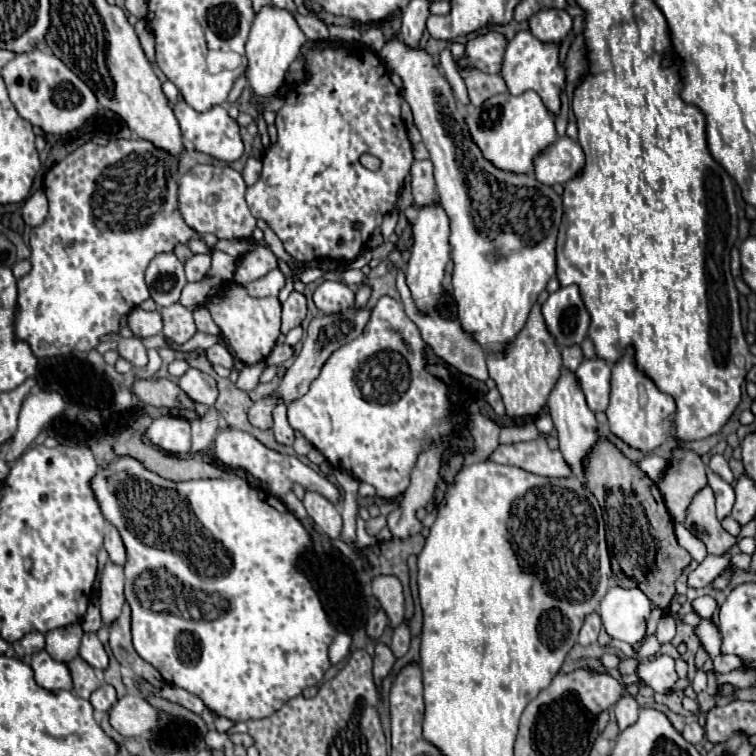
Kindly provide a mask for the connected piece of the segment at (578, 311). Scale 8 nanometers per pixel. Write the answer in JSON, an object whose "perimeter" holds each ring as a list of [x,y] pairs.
{"perimeter":[[[561,286],[543,304],[543,318],[559,346],[581,344],[589,328],[589,312],[577,286]]]}

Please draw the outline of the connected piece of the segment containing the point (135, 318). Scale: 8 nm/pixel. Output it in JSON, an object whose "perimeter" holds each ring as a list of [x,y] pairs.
{"perimeter":[[[135,308],[131,314],[129,314],[129,328],[133,330],[133,334],[137,338],[143,338],[143,336],[155,336],[155,334],[161,334],[161,328],[163,328],[163,320],[161,320],[161,312],[159,310],[141,310],[141,308]]]}

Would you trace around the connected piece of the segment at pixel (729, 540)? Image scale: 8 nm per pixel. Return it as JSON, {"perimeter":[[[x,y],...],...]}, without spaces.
{"perimeter":[[[709,484],[693,496],[683,526],[691,526],[691,532],[707,546],[709,554],[723,554],[739,542],[739,538],[733,538],[721,528],[721,522],[715,516],[715,498]]]}

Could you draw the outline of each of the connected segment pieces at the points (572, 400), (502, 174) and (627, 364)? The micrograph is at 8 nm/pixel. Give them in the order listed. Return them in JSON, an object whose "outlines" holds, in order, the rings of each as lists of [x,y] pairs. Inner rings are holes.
{"outlines":[[[[561,368],[561,376],[559,376],[557,384],[553,386],[549,398],[547,398],[547,406],[549,406],[551,418],[555,422],[557,438],[559,438],[559,448],[561,448],[565,460],[573,468],[573,474],[583,476],[581,458],[585,458],[587,452],[593,448],[593,444],[599,440],[599,424],[595,420],[595,414],[589,410],[589,406],[585,402],[585,396],[583,396],[583,392],[579,388],[575,372],[571,372],[567,368]]],[[[393,36],[385,42],[379,58],[391,72],[401,76],[401,94],[413,110],[415,126],[423,136],[423,144],[431,152],[437,194],[451,220],[451,258],[455,262],[453,290],[459,320],[463,328],[477,338],[485,352],[495,352],[505,342],[513,340],[523,328],[537,296],[545,290],[549,278],[555,276],[555,240],[563,216],[561,196],[551,186],[537,182],[533,174],[509,174],[507,170],[497,170],[487,158],[483,158],[473,138],[469,138],[469,128],[457,108],[457,98],[447,78],[439,72],[437,58],[433,54],[423,48],[411,48],[399,40],[399,36]]],[[[629,346],[629,350],[625,350],[625,354],[613,364],[611,402],[607,408],[611,432],[617,434],[629,446],[639,448],[643,452],[651,452],[671,434],[675,410],[677,410],[675,400],[669,394],[657,390],[655,382],[651,378],[645,378],[645,374],[641,374],[641,370],[635,364],[635,352]]]]}

